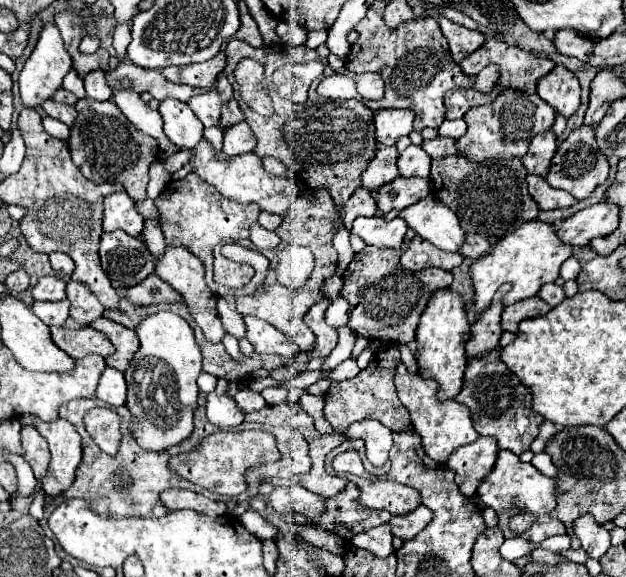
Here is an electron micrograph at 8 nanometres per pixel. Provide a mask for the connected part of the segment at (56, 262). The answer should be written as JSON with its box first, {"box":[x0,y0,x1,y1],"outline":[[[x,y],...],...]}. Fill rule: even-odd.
{"box":[50,252,74,276],"outline":[[[52,252],[50,254],[50,264],[52,264],[54,272],[60,274],[60,276],[70,276],[72,270],[74,270],[74,260],[64,252]]]}

